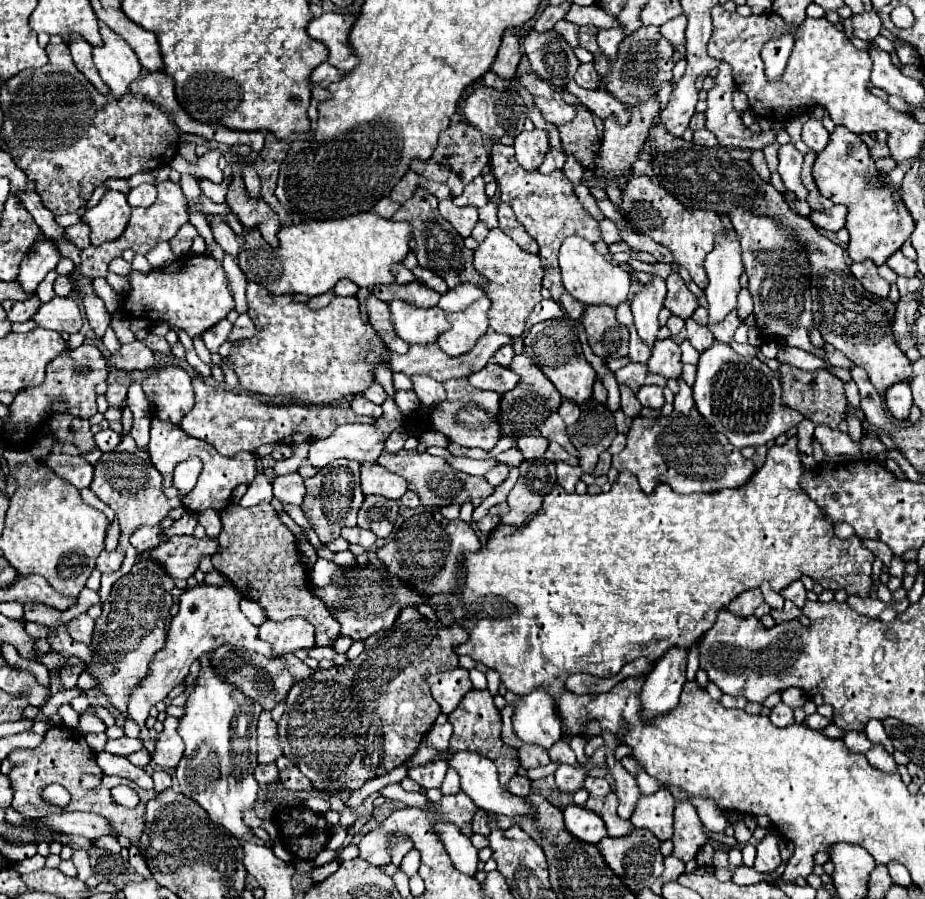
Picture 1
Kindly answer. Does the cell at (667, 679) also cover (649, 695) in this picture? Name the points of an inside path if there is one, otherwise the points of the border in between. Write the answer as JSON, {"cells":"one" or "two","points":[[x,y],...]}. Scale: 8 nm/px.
{"cells":"one","points":[[657,689]]}

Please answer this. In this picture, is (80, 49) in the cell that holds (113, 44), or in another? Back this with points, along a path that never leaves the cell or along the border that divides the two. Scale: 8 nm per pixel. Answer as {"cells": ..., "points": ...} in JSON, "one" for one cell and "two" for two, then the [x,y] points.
{"cells":"two","points":[[93,47],[94,64],[96,65],[96,68],[98,69],[98,72],[100,73],[102,80],[108,85],[110,93]]}

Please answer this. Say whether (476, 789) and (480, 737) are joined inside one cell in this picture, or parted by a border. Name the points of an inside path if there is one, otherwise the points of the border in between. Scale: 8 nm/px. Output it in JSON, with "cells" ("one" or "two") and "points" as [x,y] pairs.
{"cells":"two","points":[[449,747],[454,750],[475,752],[492,760],[497,766],[499,783],[502,785],[502,788],[507,789]]}

